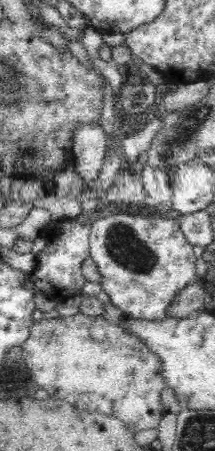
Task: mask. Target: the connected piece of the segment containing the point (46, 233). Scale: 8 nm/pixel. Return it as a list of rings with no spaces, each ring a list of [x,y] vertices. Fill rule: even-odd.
[[[81,216],[49,221],[41,233],[45,239],[45,248],[37,255],[37,263],[31,273],[37,293],[43,293],[57,304],[81,294],[87,283],[82,265],[90,259],[90,233],[93,225],[93,218]]]

